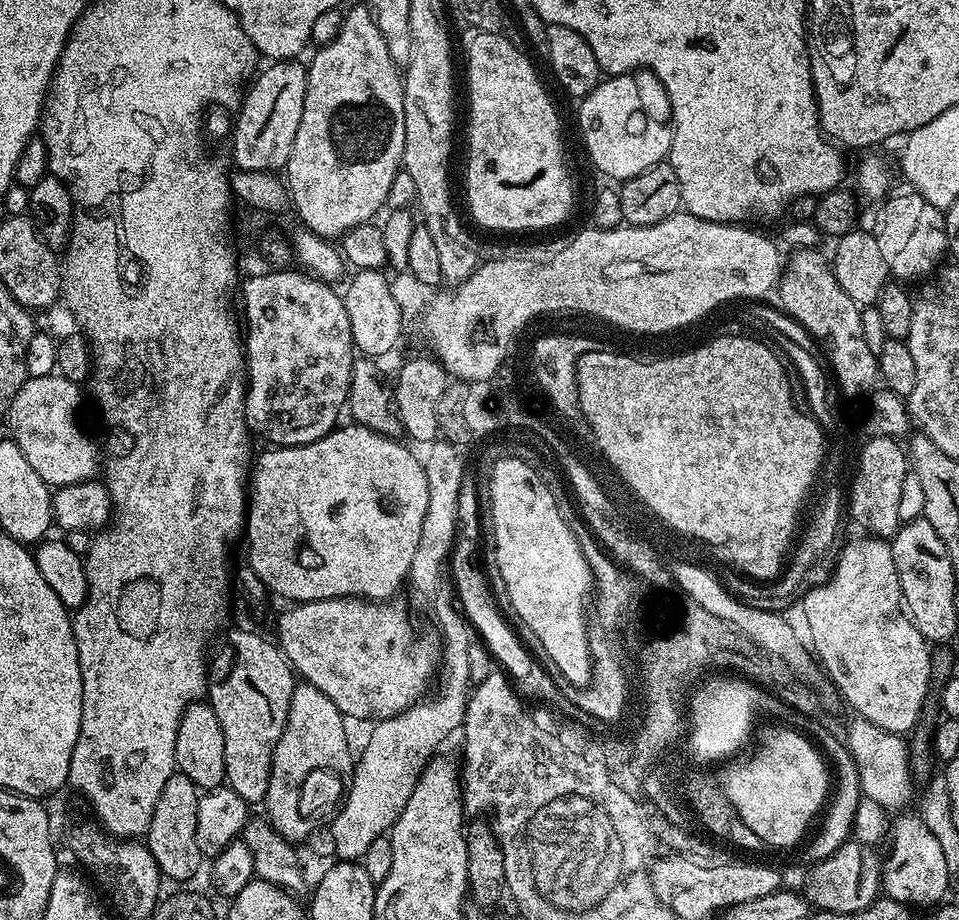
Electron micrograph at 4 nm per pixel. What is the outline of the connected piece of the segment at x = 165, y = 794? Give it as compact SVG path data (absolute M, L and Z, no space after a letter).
M173 771L172 777L162 786L162 794L158 794L158 802L154 806L154 814L150 818L150 826L146 833L146 843L154 862L160 868L161 877L172 880L188 880L200 868L202 857L198 850L196 826L198 822L198 789L190 778L186 778L180 771Z

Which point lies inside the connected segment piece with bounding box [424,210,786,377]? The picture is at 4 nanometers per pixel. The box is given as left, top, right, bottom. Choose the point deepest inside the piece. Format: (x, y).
(656, 278)

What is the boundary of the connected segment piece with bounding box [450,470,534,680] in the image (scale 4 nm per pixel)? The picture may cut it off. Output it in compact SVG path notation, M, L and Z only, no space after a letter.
M466 470L458 489L458 510L456 511L456 542L450 557L450 578L454 580L456 598L469 627L480 636L497 664L509 677L518 679L526 676L534 665L534 658L522 644L513 628L506 622L500 612L494 591L490 587L489 578L482 565L479 502L477 498L476 476L473 471Z

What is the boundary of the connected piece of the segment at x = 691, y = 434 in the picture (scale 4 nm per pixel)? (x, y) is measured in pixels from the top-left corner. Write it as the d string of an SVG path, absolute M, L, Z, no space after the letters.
M717 335L716 340L702 345L701 348L692 348L681 356L668 356L665 360L635 360L632 356L623 356L622 353L611 350L584 356L584 360L580 360L580 401L584 412L588 412L590 426L595 431L598 444L604 447L605 454L612 456L615 464L620 464L622 478L629 480L630 486L636 488L639 496L644 496L644 501L652 504L654 511L660 512L662 518L671 520L676 524L676 528L690 530L694 533L694 541L705 540L706 543L721 548L737 564L736 568L745 577L757 582L772 582L779 577L785 567L786 557L793 547L794 537L801 523L800 511L803 510L804 503L807 502L808 495L816 484L816 475L821 475L825 467L826 432L800 404L801 409L792 401L792 392L788 389L788 376L780 365L781 357L776 357L762 341L751 340L748 336Z

